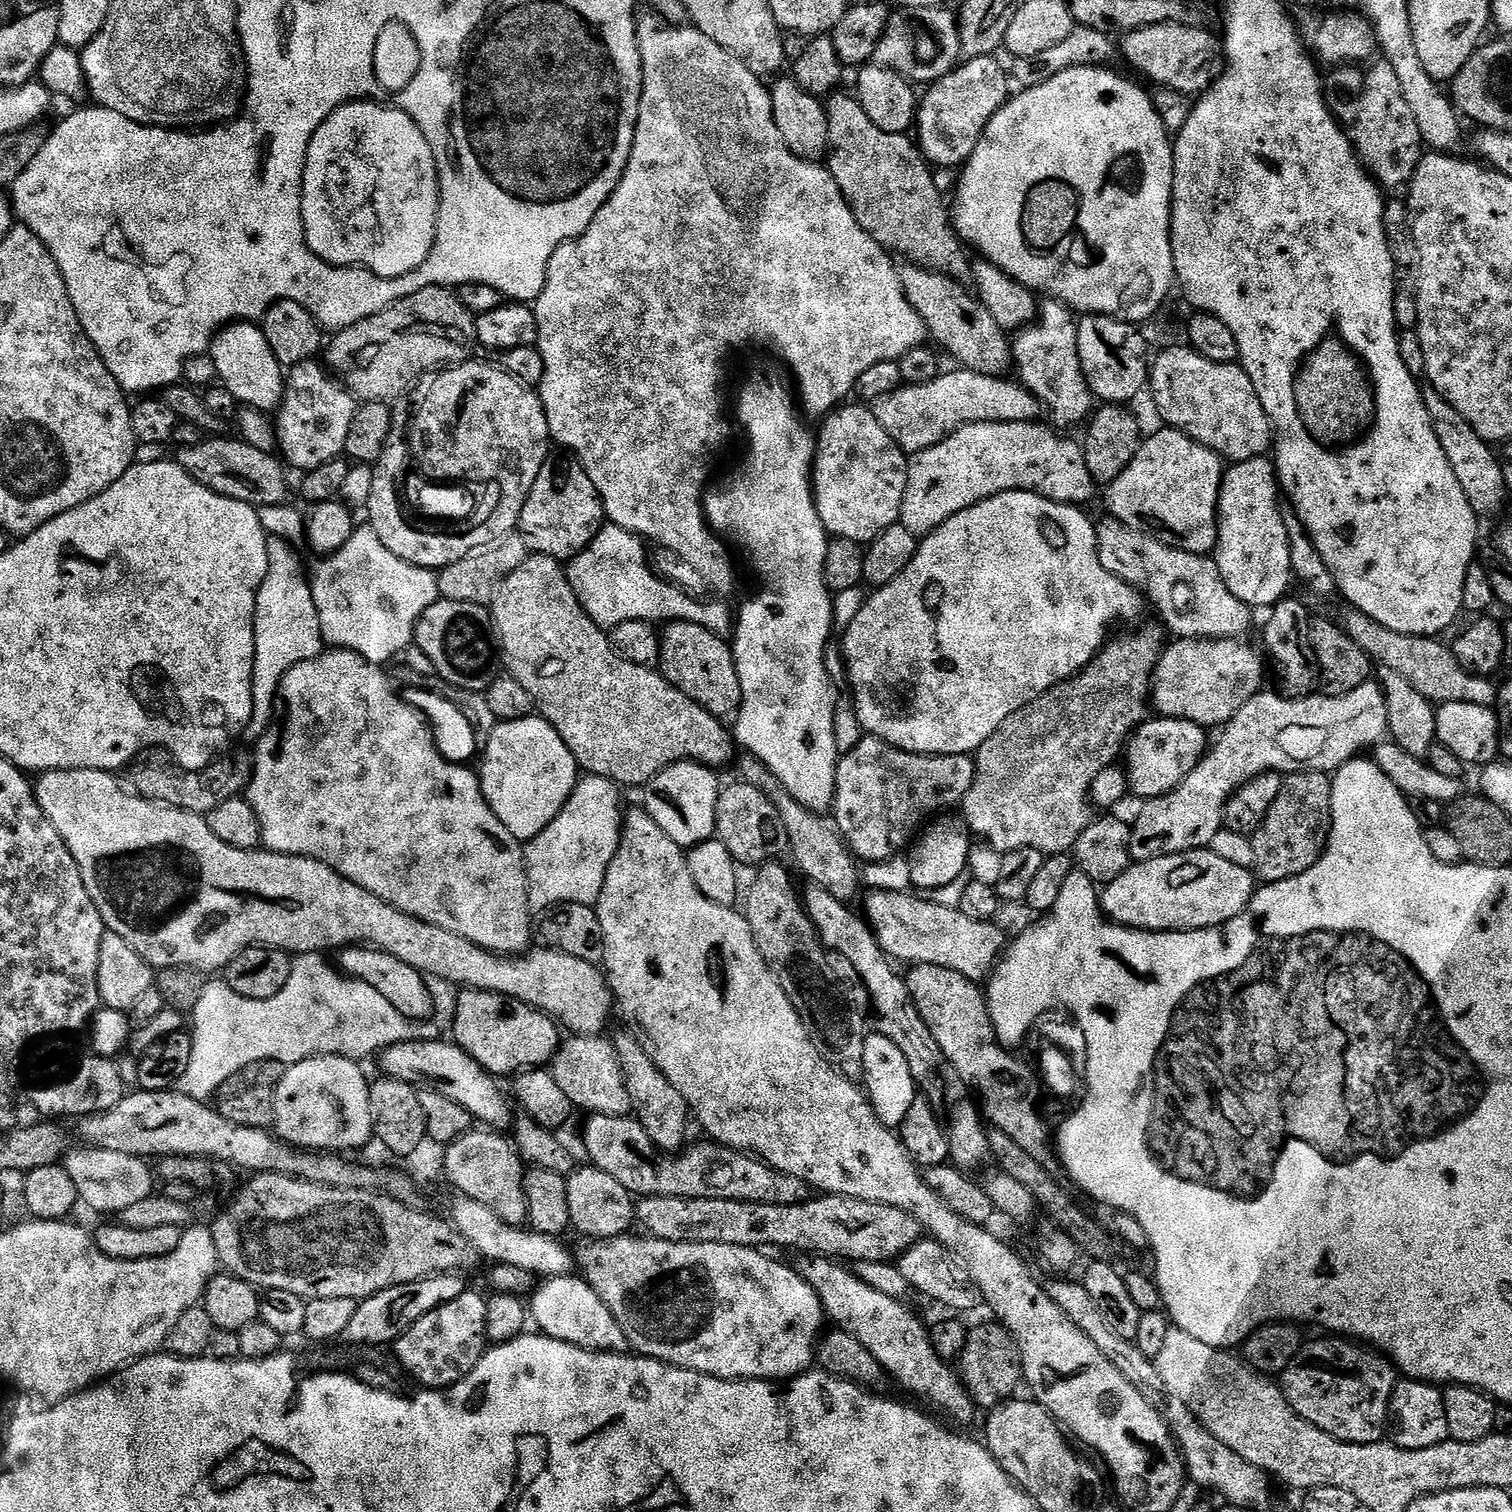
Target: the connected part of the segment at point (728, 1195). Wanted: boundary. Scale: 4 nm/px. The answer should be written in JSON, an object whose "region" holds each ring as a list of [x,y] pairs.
{"region":[[[592,1114],[587,1117],[588,1120],[584,1124],[584,1148],[588,1151],[591,1167],[602,1170],[606,1174],[610,1174],[610,1178],[614,1178],[614,1182],[618,1182],[633,1197],[643,1198],[646,1196],[657,1196],[658,1198],[682,1198],[683,1200],[747,1200],[755,1197],[756,1191],[759,1190],[760,1184],[756,1179],[759,1178],[759,1168],[762,1168],[761,1161],[753,1158],[751,1155],[743,1152],[737,1152],[735,1148],[726,1148],[722,1144],[715,1142],[707,1142],[708,1144],[696,1144],[685,1147],[679,1154],[662,1154],[654,1146],[654,1142],[650,1142],[650,1138],[646,1134],[646,1130],[642,1130],[642,1126],[631,1115],[626,1116],[607,1116],[606,1114]]]}

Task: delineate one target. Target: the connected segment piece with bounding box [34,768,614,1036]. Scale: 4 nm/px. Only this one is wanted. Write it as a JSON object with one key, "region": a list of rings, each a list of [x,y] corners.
{"region":[[[72,768],[69,772],[45,772],[39,777],[40,781],[35,781],[34,793],[36,801],[40,803],[40,809],[46,814],[48,821],[62,834],[62,842],[74,854],[74,862],[78,864],[78,870],[82,874],[82,882],[86,886],[86,894],[98,906],[98,914],[102,914],[104,926],[107,931],[118,934],[121,938],[126,938],[138,954],[147,964],[151,964],[153,969],[162,968],[194,968],[197,972],[211,974],[219,973],[228,967],[228,963],[237,956],[242,950],[247,948],[280,948],[283,952],[289,954],[299,954],[301,952],[319,952],[328,954],[331,948],[343,950],[353,946],[367,946],[370,948],[380,948],[386,954],[398,958],[398,962],[406,962],[414,970],[418,970],[425,977],[437,976],[440,980],[445,980],[448,984],[464,984],[465,989],[477,988],[483,992],[497,992],[500,996],[508,996],[512,1000],[520,1000],[530,1008],[536,1008],[551,1016],[557,1021],[561,1029],[577,1036],[598,1036],[605,1030],[608,1019],[614,1016],[614,997],[609,989],[605,973],[599,967],[590,962],[582,962],[582,958],[570,958],[570,954],[557,952],[555,948],[547,946],[533,947],[523,954],[497,954],[488,952],[484,948],[479,948],[477,944],[466,942],[464,938],[458,938],[456,934],[450,934],[430,922],[422,922],[413,916],[407,916],[402,910],[382,902],[370,890],[362,890],[354,882],[350,882],[344,876],[340,876],[330,866],[318,862],[314,858],[305,856],[283,856],[277,852],[267,850],[257,850],[247,852],[246,850],[234,850],[234,846],[226,846],[222,838],[214,835],[214,830],[210,830],[207,819],[201,813],[187,812],[181,808],[170,808],[167,804],[155,804],[152,800],[145,800],[143,796],[133,794],[131,791],[122,789],[116,785],[117,777],[111,772],[99,772],[98,770],[86,770],[85,768]]]}

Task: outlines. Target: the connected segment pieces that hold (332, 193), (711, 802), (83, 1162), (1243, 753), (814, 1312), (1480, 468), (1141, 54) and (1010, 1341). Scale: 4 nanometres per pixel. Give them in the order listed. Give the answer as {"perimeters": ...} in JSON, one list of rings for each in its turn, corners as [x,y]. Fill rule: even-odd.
{"perimeters":[[[[353,102],[335,108],[318,126],[306,154],[302,222],[308,248],[338,268],[368,268],[382,278],[402,278],[428,260],[440,220],[440,179],[426,134],[400,108]]],[[[683,760],[664,768],[643,789],[644,811],[662,826],[666,838],[670,838],[680,848],[691,850],[696,845],[713,839],[716,830],[716,803],[720,797],[721,785],[716,784],[717,773],[706,764],[696,764],[693,760]]],[[[80,1146],[77,1149],[77,1152],[72,1150],[65,1155],[62,1167],[74,1182],[81,1201],[85,1205],[88,1203],[94,1211],[119,1214],[122,1210],[126,1210],[126,1206],[135,1206],[137,1202],[142,1202],[142,1198],[153,1195],[152,1176],[154,1180],[154,1172],[153,1169],[152,1172],[148,1169],[149,1161],[147,1159],[130,1154],[118,1154],[118,1150],[102,1150],[101,1148],[89,1148],[87,1146]]],[[[1369,682],[1358,686],[1354,690],[1350,690],[1346,694],[1338,694],[1337,696],[1326,696],[1323,694],[1309,694],[1306,696],[1297,696],[1295,698],[1285,696],[1279,691],[1268,692],[1269,690],[1261,690],[1257,692],[1254,698],[1250,698],[1250,702],[1246,702],[1246,706],[1242,706],[1242,710],[1238,710],[1238,714],[1234,714],[1234,718],[1229,724],[1223,725],[1219,729],[1218,735],[1215,737],[1214,743],[1209,747],[1206,755],[1198,762],[1198,766],[1186,779],[1184,779],[1173,792],[1169,792],[1167,796],[1156,796],[1154,799],[1147,801],[1143,806],[1144,809],[1137,814],[1136,820],[1131,821],[1132,833],[1130,834],[1130,854],[1133,861],[1139,862],[1149,860],[1150,858],[1162,858],[1170,854],[1178,854],[1179,852],[1189,852],[1195,848],[1207,848],[1212,843],[1214,834],[1218,834],[1220,829],[1224,827],[1224,808],[1228,805],[1229,800],[1235,794],[1238,788],[1241,788],[1246,782],[1250,782],[1254,778],[1258,778],[1264,772],[1279,772],[1281,774],[1291,774],[1297,769],[1307,770],[1309,772],[1327,772],[1335,773],[1336,769],[1342,767],[1346,762],[1357,759],[1361,755],[1363,748],[1371,749],[1373,746],[1381,743],[1385,739],[1388,731],[1388,719],[1386,718],[1386,698],[1384,690],[1379,683]]],[[[625,1234],[616,1236],[613,1240],[585,1243],[585,1248],[578,1252],[578,1268],[583,1279],[606,1302],[610,1314],[622,1326],[622,1334],[628,1340],[629,1349],[633,1353],[647,1356],[650,1360],[660,1360],[663,1364],[671,1364],[674,1368],[685,1368],[698,1374],[713,1376],[719,1380],[771,1380],[773,1382],[787,1382],[794,1376],[803,1376],[813,1367],[816,1360],[816,1349],[825,1331],[826,1313],[818,1294],[804,1280],[799,1271],[787,1268],[776,1260],[771,1260],[771,1255],[754,1248],[742,1246],[726,1246],[718,1242],[666,1242],[655,1238],[645,1238],[643,1235]]],[[[1425,387],[1423,393],[1434,434],[1438,434],[1438,442],[1442,442],[1442,450],[1446,450],[1446,458],[1450,458],[1450,466],[1454,466],[1454,474],[1458,474],[1458,482],[1462,482],[1462,490],[1466,490],[1472,508],[1481,517],[1502,511],[1510,489],[1504,481],[1504,464],[1498,456],[1496,461],[1492,453],[1493,445],[1483,440],[1474,426],[1470,426],[1470,422],[1466,422],[1466,418],[1462,418],[1462,414],[1458,414],[1458,410],[1454,410],[1454,406],[1450,406],[1450,402],[1446,402],[1446,398],[1438,394],[1436,388]]],[[[1159,24],[1158,26],[1146,26],[1142,30],[1134,30],[1128,32],[1118,44],[1119,51],[1128,59],[1128,64],[1132,68],[1137,68],[1145,81],[1153,80],[1153,85],[1169,88],[1170,90],[1178,90],[1182,94],[1195,97],[1202,94],[1209,88],[1213,79],[1214,71],[1212,67],[1218,64],[1218,40],[1208,33],[1207,27],[1187,28],[1181,24]]],[[[991,1323],[968,1332],[968,1340],[958,1359],[960,1381],[980,1410],[991,1410],[1013,1399],[1024,1380],[1024,1365],[1020,1363],[1020,1347],[1016,1345],[1016,1339],[1003,1324]]]]}

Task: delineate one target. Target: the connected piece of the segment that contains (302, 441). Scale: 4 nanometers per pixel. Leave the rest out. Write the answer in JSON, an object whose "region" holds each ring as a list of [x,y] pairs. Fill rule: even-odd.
{"region":[[[315,359],[303,360],[301,364],[287,369],[284,397],[280,399],[274,416],[280,439],[279,455],[289,469],[300,468],[301,473],[314,470],[314,466],[322,466],[322,462],[339,460],[344,456],[346,434],[350,434],[350,422],[354,422],[358,407],[356,397],[339,379],[330,374],[323,363],[316,363]]]}

